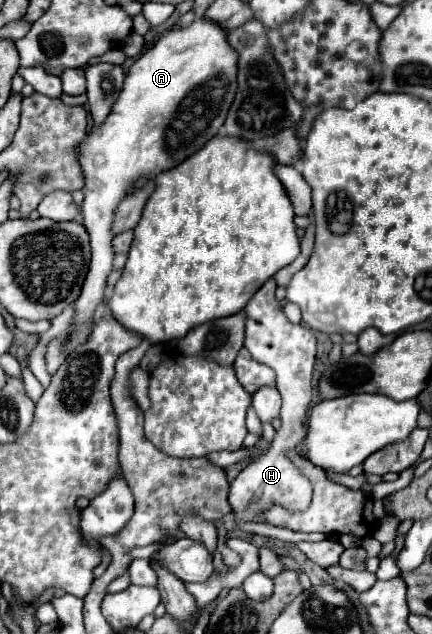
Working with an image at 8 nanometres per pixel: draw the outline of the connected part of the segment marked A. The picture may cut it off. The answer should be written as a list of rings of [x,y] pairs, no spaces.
[[[196,18],[188,26],[176,26],[162,34],[158,42],[146,50],[130,68],[124,82],[124,88],[112,106],[112,112],[108,114],[104,126],[100,126],[96,132],[90,132],[86,140],[80,146],[80,164],[84,168],[84,204],[82,204],[82,216],[84,226],[90,236],[90,270],[86,274],[82,294],[74,302],[76,316],[70,328],[70,352],[80,346],[94,324],[94,312],[96,306],[104,298],[106,278],[112,272],[112,258],[114,252],[110,250],[110,240],[114,238],[110,232],[112,214],[118,206],[118,202],[124,198],[126,190],[140,178],[154,178],[162,170],[170,170],[194,152],[198,152],[212,136],[216,136],[226,120],[228,108],[234,102],[236,96],[236,74],[238,74],[238,52],[228,42],[228,32],[222,30],[222,26],[216,26],[208,18]]]

